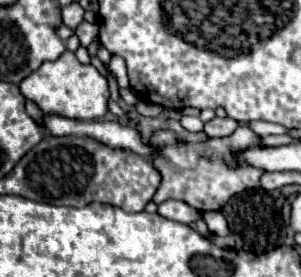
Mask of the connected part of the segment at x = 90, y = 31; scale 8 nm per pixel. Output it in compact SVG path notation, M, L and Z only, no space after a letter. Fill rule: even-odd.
M83 21L78 28L76 28L76 36L80 38L80 44L86 48L90 42L92 42L99 33L99 26L97 23L89 23Z

